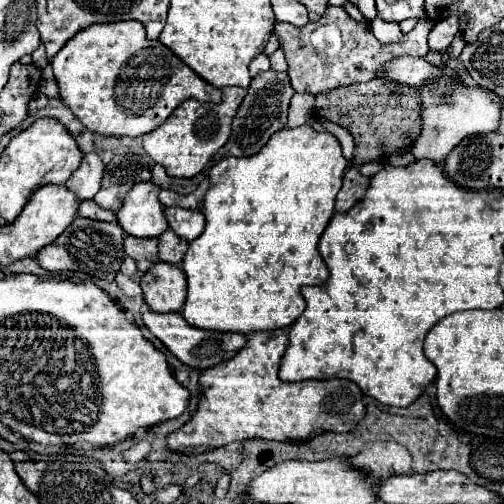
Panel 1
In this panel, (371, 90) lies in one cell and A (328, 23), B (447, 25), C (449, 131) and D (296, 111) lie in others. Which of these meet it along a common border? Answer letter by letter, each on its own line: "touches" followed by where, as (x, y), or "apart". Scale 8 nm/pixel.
A: touches (348, 84)
B: apart
C: touches (420, 118)
D: touches (314, 105)

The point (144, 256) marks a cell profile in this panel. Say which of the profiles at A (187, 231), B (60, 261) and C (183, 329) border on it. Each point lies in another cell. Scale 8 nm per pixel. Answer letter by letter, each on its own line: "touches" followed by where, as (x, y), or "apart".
A: apart
B: touches (122, 245)
C: apart

